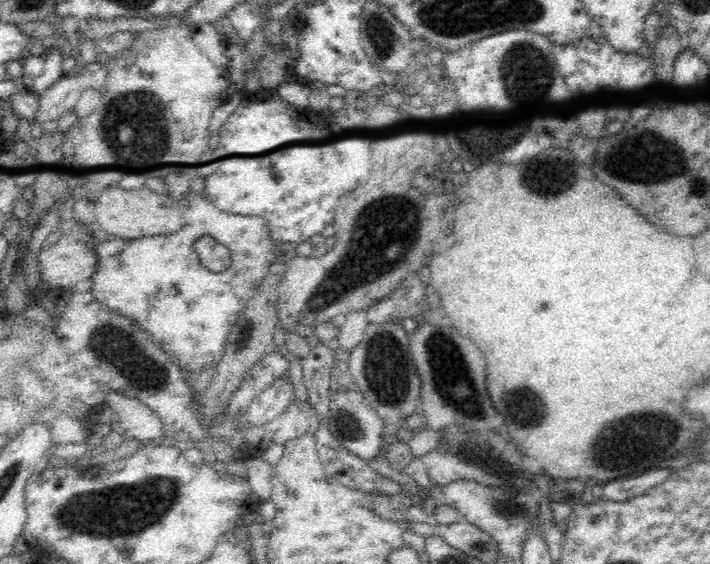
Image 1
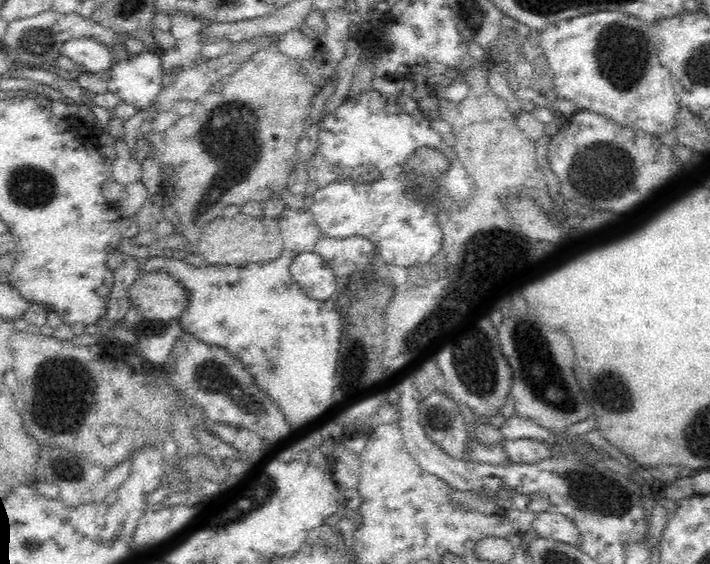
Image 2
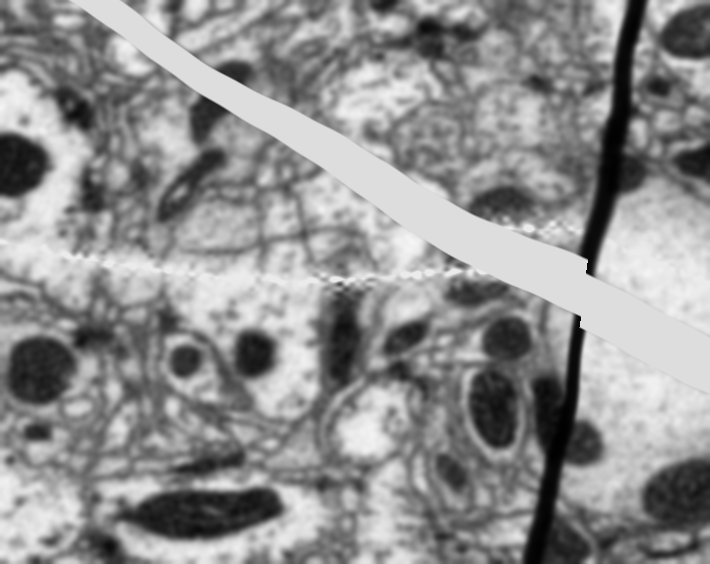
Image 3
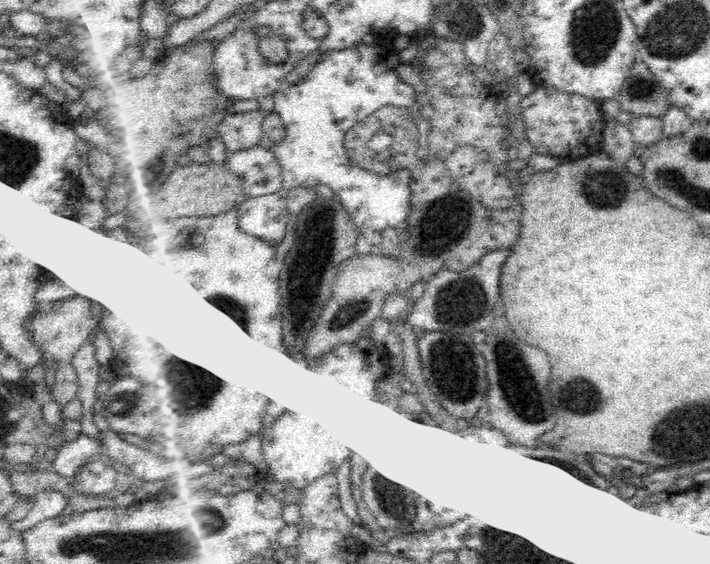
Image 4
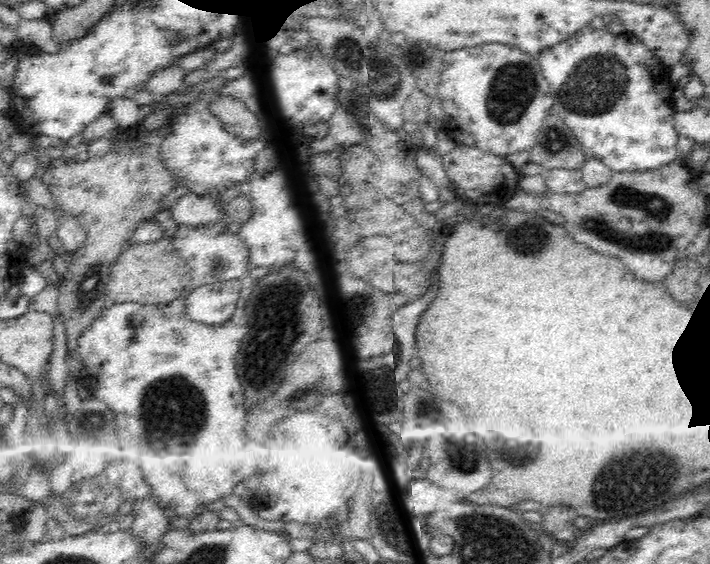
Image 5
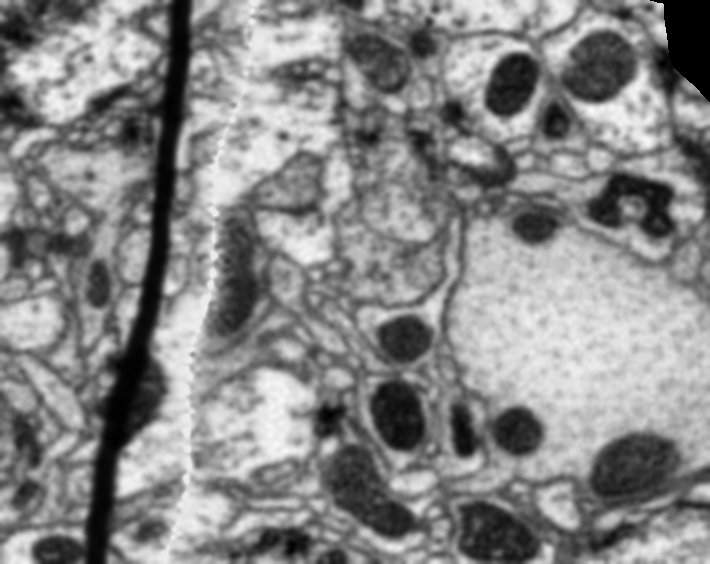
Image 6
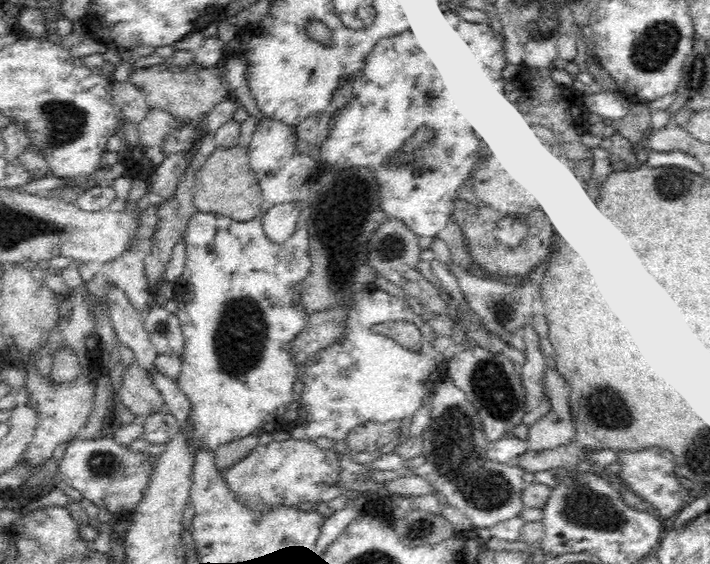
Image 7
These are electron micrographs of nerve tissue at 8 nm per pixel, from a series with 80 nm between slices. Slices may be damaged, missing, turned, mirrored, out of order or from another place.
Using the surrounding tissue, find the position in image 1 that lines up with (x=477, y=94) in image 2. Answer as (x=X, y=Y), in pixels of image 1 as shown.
(x=382, y=108)

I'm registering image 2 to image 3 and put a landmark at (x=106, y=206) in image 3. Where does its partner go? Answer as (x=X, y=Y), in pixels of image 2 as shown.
(x=133, y=218)

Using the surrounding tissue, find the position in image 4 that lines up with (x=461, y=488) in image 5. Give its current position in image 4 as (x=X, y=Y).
(x=524, y=433)

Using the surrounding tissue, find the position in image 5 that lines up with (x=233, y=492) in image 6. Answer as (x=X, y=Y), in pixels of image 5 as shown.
(x=289, y=531)

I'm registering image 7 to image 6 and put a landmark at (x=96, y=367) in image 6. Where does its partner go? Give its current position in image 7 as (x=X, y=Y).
(x=160, y=288)

